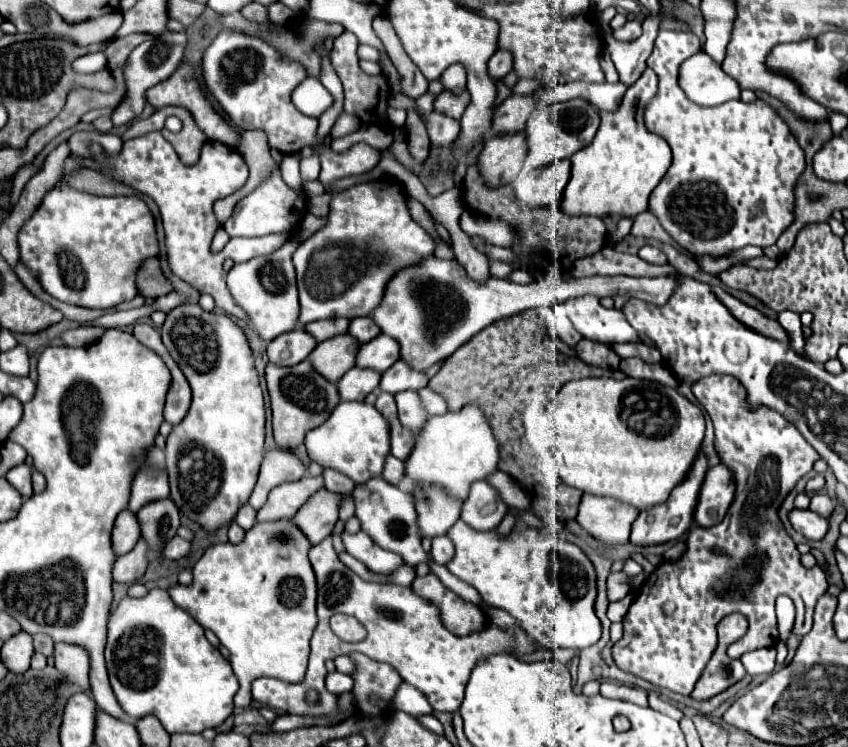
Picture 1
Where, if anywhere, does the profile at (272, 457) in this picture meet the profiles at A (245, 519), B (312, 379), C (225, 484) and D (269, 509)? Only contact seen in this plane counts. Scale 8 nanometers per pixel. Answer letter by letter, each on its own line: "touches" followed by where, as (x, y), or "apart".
A: touches (252, 506)
B: touches (285, 449)
C: touches (257, 476)
D: touches (279, 485)

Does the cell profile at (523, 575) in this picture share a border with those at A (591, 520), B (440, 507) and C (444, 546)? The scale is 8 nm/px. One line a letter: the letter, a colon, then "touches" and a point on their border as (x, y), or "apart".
A: apart
B: touches (452, 526)
C: touches (454, 548)

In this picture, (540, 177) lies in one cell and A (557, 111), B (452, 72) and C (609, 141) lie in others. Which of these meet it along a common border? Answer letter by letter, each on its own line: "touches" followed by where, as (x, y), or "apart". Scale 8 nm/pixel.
A: touches (554, 161)
B: apart
C: touches (569, 176)

